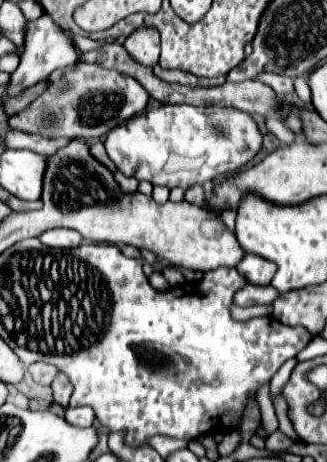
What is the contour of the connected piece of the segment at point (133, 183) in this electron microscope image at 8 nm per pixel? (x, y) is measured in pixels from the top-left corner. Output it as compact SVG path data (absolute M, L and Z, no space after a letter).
M120 171L114 175L116 177L116 181L120 183L120 187L122 187L122 191L124 193L132 193L132 191L136 191L136 187L138 187L138 179L132 179L132 177L126 177L126 175L122 175Z

